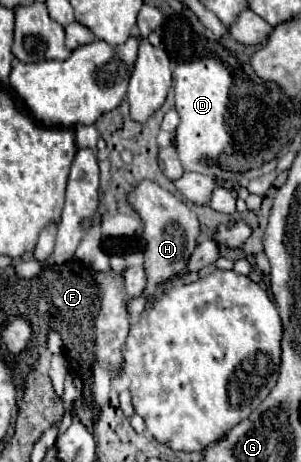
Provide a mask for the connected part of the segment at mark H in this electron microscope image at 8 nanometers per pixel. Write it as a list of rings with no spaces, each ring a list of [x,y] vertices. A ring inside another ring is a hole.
[[[142,180],[128,196],[128,202],[140,212],[144,220],[144,238],[146,238],[146,250],[144,250],[144,272],[146,272],[146,288],[144,294],[152,296],[156,288],[168,280],[178,278],[186,266],[188,260],[198,244],[200,236],[200,222],[196,214],[174,194],[160,188],[156,182]]]

